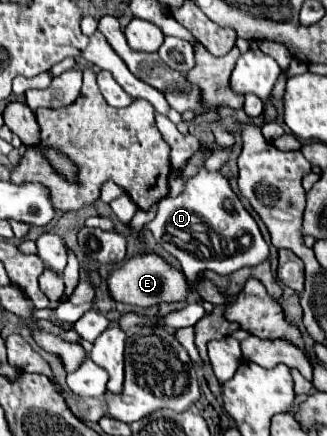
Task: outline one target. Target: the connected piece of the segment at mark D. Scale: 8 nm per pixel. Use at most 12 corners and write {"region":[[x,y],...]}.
{"region":[[205,168],[147,228],[181,262],[231,274],[269,258],[257,222]]}

